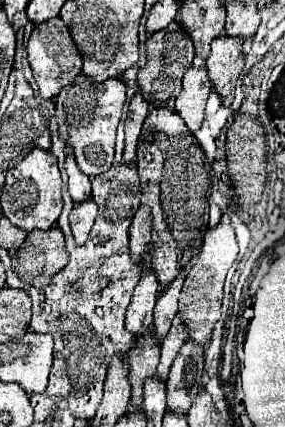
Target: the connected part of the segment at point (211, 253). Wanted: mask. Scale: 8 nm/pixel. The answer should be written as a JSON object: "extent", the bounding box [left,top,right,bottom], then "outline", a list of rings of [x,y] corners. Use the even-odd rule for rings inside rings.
{"extent":[179,214,237,346],"outline":[[[223,214],[221,222],[211,228],[205,234],[203,246],[199,256],[195,258],[193,268],[189,270],[181,296],[179,296],[179,316],[185,324],[185,330],[189,334],[191,340],[195,340],[195,344],[199,346],[209,346],[211,344],[211,332],[215,322],[221,316],[221,298],[223,298],[223,282],[227,276],[227,270],[231,268],[231,264],[237,258],[237,240],[235,240],[235,232],[231,228],[231,220],[229,214]]]}

